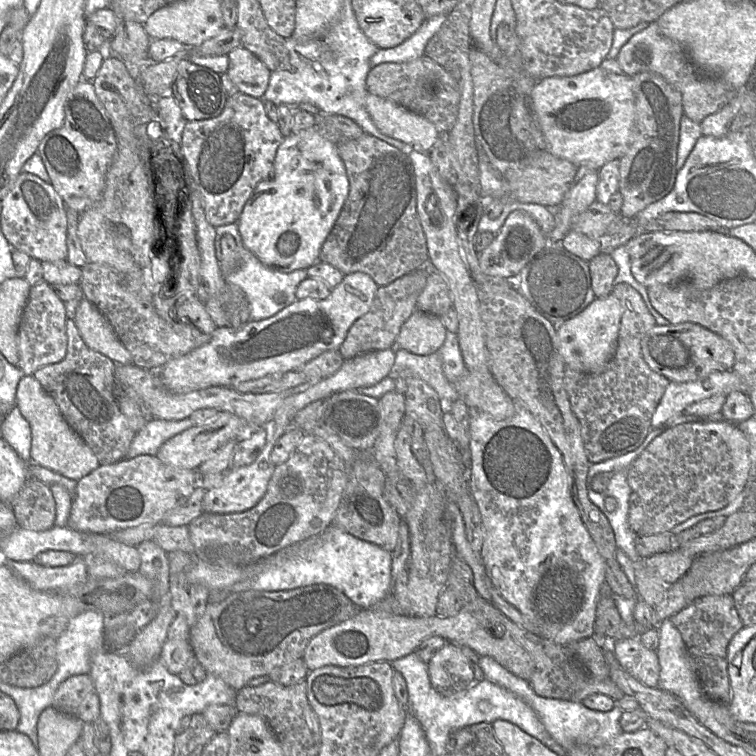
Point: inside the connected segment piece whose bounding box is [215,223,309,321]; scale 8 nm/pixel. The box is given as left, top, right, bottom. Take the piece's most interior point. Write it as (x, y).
(258, 283)

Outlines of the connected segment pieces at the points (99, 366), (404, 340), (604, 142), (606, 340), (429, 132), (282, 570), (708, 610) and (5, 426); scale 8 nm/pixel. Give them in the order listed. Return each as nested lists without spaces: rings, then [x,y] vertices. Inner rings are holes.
[[[66,316],[68,338],[65,357],[58,363],[44,366],[33,376],[53,398],[63,418],[90,447],[99,465],[115,463],[129,451],[136,435],[120,410],[115,396],[114,370],[117,364],[103,354],[90,349],[83,341],[73,320]]]
[[[415,310],[401,326],[392,348],[429,355],[438,351],[446,336],[439,317]]]
[[[601,66],[574,76],[554,76],[538,81],[529,100],[532,111],[546,141],[546,149],[556,157],[581,166],[600,170],[612,160],[620,159],[628,150],[635,119],[632,76],[616,74]]]
[[[610,293],[596,298],[582,312],[560,324],[556,328],[558,349],[567,367],[590,373],[603,371],[617,348],[621,316],[621,303]]]
[[[368,93],[365,106],[380,132],[414,149],[429,152],[442,135],[428,119],[391,100]]]
[[[332,524],[320,534],[292,544],[289,552],[278,552],[274,557],[276,565],[238,584],[234,591],[282,591],[327,584],[340,590],[361,609],[376,607],[392,592],[392,553]]]
[[[732,594],[697,599],[669,620],[682,636],[702,690],[712,700],[729,705],[732,700],[732,689],[728,674],[728,646],[744,627]]]
[[[13,406],[5,417],[1,425],[1,435],[17,455],[27,465],[30,464],[31,428],[18,406]]]

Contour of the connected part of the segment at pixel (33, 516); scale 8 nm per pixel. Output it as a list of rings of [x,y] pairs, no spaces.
[[[27,478],[13,502],[16,526],[45,531],[55,525],[56,505],[50,487],[35,478]]]

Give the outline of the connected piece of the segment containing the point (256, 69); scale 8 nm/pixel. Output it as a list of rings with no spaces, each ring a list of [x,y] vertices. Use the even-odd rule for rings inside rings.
[[[239,46],[228,54],[226,73],[239,92],[262,98],[269,84],[271,70],[252,52]]]

